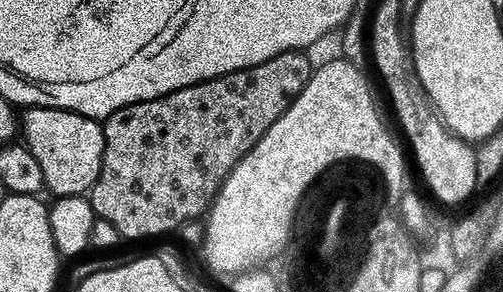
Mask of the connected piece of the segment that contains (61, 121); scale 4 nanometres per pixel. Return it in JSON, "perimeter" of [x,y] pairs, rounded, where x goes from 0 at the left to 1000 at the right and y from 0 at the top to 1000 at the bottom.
{"perimeter":[[[52,370],[50,390],[38,401],[38,455],[46,473],[50,507],[70,531],[70,558],[78,558],[78,586],[85,586],[89,647],[105,658],[107,678],[159,675],[175,664],[185,644],[189,613],[201,582],[205,558],[205,517],[209,514],[209,449],[199,411],[167,401],[161,387],[145,387],[141,377],[101,370]]]}

